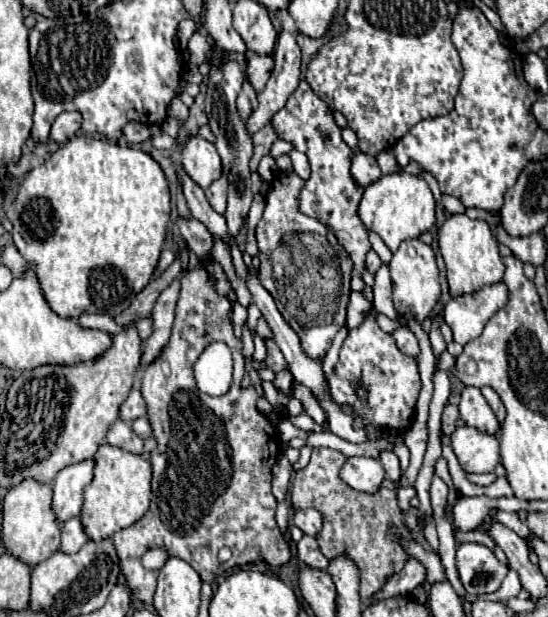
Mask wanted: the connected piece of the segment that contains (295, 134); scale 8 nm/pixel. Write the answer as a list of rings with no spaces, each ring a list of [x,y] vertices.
[[[301,80],[297,90],[289,96],[287,104],[273,116],[271,124],[279,138],[293,142],[299,152],[307,154],[311,164],[311,176],[305,182],[305,188],[315,196],[317,218],[333,230],[339,244],[347,250],[353,268],[361,274],[365,270],[365,254],[371,250],[371,244],[367,240],[367,228],[357,214],[363,188],[357,186],[357,182],[353,182],[349,174],[353,150],[343,142],[341,128],[335,124],[331,108],[325,106],[325,102],[321,102],[321,98],[313,94],[313,90],[309,90],[309,84],[305,80]]]

